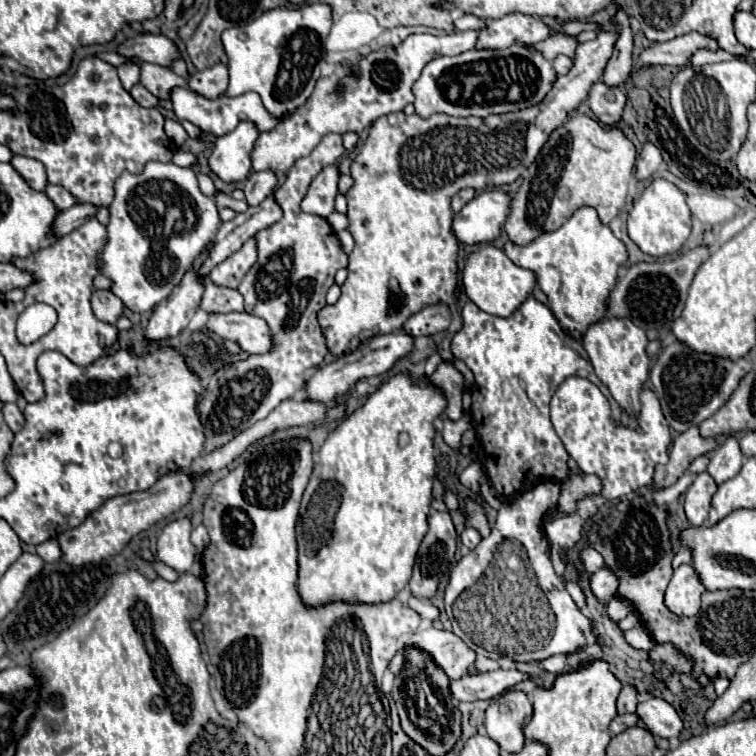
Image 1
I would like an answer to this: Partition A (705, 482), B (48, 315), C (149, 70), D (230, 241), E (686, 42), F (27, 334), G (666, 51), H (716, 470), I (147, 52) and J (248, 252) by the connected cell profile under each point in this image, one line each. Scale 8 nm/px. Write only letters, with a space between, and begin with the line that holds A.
A
B F
C
D
E G
H
I
J

